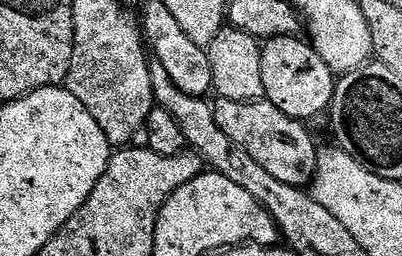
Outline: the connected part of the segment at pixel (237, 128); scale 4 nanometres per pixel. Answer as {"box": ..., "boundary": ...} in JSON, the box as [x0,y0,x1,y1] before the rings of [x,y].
{"box":[213,98,320,188],"boundary":[[[219,98],[213,109],[217,124],[221,124],[221,130],[238,146],[243,146],[245,152],[249,152],[249,156],[257,160],[257,164],[277,176],[277,180],[303,188],[314,179],[320,147],[315,146],[310,132],[303,127],[306,125],[300,119],[291,118],[281,112],[281,108],[266,100],[242,102]]]}

